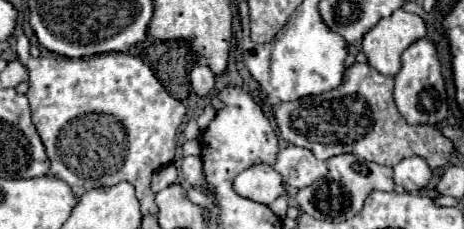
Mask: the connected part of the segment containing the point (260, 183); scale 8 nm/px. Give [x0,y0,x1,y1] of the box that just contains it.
[235,165,285,205]

